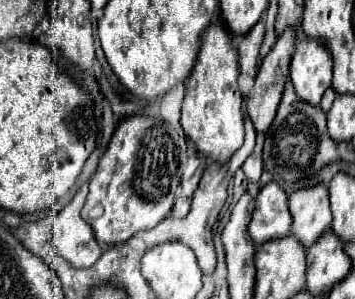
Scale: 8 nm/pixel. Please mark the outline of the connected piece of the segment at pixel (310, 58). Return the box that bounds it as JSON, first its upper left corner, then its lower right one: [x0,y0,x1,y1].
[289,37,333,105]

